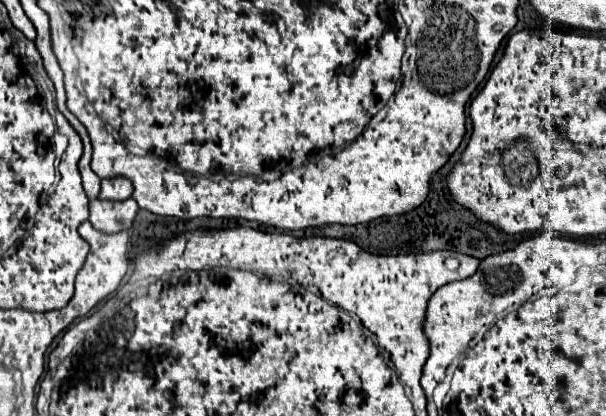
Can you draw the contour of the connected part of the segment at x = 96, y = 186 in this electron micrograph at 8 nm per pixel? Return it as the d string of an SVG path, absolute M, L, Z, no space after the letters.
M80 132L80 138L82 138L82 144L84 144L84 154L78 162L78 170L80 170L80 176L82 176L82 186L84 186L84 192L90 200L98 198L98 190L100 190L100 178L92 172L90 168L90 158L92 158L92 146L90 146L90 138L86 132Z

